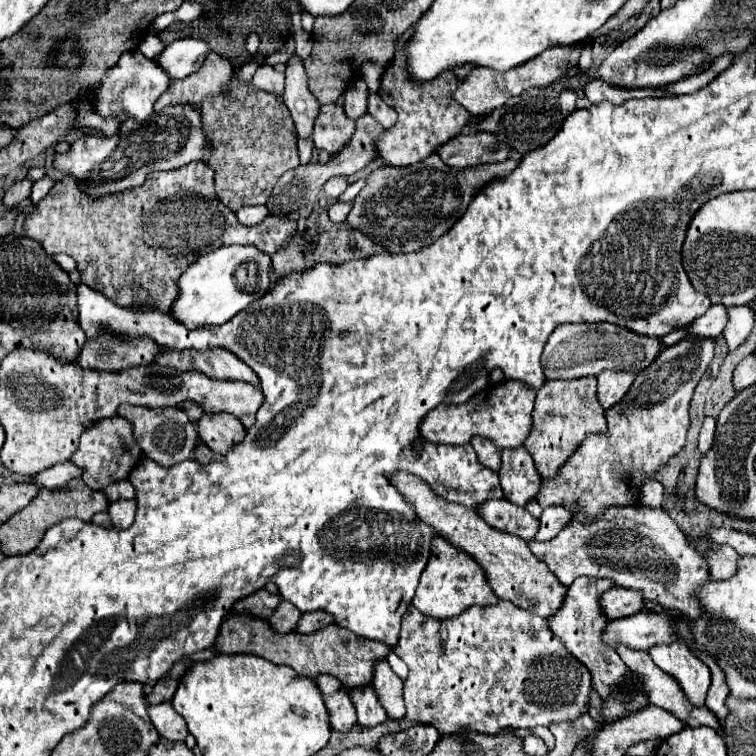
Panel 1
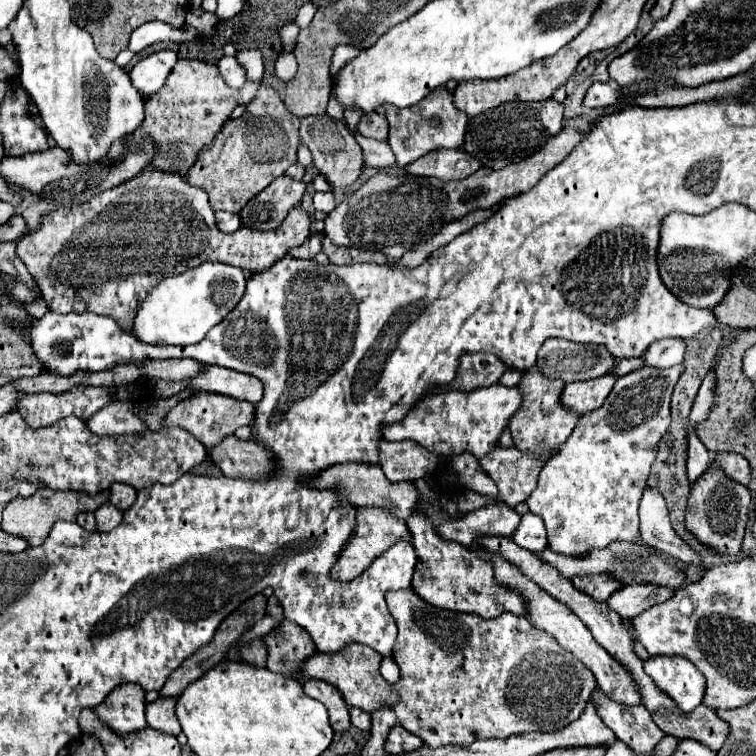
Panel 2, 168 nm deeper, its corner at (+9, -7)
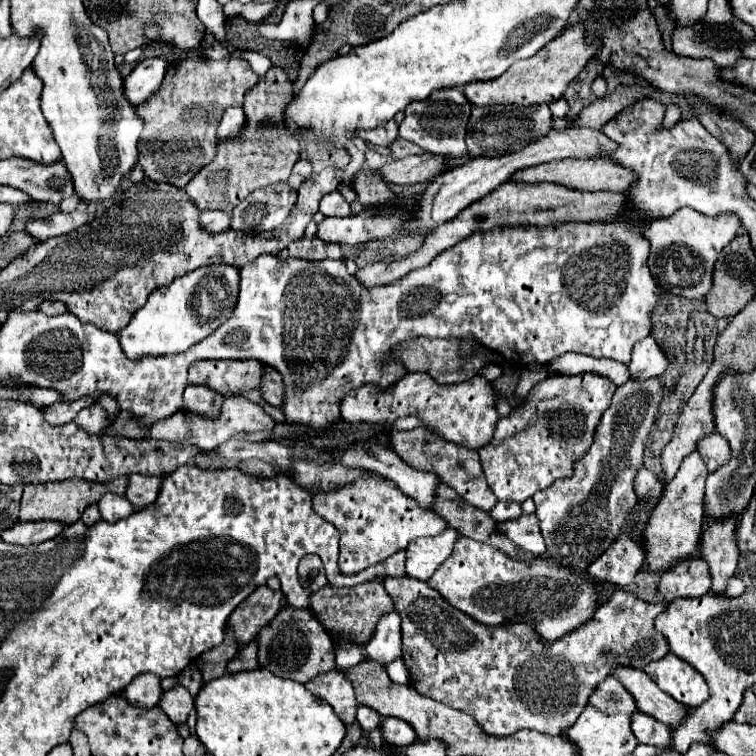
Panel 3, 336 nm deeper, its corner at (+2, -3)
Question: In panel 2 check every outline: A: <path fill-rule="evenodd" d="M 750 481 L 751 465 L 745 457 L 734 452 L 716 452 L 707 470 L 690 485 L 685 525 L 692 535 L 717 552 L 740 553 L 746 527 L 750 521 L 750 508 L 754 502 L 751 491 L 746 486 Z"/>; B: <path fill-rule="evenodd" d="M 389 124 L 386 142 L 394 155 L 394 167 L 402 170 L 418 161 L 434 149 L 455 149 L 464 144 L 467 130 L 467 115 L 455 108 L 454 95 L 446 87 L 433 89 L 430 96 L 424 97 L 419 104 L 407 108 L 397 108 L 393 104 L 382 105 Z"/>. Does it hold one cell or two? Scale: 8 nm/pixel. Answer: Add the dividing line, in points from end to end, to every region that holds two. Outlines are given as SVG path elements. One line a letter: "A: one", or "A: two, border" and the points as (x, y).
A: two, border (713, 461), (731, 478), (745, 485)
B: one

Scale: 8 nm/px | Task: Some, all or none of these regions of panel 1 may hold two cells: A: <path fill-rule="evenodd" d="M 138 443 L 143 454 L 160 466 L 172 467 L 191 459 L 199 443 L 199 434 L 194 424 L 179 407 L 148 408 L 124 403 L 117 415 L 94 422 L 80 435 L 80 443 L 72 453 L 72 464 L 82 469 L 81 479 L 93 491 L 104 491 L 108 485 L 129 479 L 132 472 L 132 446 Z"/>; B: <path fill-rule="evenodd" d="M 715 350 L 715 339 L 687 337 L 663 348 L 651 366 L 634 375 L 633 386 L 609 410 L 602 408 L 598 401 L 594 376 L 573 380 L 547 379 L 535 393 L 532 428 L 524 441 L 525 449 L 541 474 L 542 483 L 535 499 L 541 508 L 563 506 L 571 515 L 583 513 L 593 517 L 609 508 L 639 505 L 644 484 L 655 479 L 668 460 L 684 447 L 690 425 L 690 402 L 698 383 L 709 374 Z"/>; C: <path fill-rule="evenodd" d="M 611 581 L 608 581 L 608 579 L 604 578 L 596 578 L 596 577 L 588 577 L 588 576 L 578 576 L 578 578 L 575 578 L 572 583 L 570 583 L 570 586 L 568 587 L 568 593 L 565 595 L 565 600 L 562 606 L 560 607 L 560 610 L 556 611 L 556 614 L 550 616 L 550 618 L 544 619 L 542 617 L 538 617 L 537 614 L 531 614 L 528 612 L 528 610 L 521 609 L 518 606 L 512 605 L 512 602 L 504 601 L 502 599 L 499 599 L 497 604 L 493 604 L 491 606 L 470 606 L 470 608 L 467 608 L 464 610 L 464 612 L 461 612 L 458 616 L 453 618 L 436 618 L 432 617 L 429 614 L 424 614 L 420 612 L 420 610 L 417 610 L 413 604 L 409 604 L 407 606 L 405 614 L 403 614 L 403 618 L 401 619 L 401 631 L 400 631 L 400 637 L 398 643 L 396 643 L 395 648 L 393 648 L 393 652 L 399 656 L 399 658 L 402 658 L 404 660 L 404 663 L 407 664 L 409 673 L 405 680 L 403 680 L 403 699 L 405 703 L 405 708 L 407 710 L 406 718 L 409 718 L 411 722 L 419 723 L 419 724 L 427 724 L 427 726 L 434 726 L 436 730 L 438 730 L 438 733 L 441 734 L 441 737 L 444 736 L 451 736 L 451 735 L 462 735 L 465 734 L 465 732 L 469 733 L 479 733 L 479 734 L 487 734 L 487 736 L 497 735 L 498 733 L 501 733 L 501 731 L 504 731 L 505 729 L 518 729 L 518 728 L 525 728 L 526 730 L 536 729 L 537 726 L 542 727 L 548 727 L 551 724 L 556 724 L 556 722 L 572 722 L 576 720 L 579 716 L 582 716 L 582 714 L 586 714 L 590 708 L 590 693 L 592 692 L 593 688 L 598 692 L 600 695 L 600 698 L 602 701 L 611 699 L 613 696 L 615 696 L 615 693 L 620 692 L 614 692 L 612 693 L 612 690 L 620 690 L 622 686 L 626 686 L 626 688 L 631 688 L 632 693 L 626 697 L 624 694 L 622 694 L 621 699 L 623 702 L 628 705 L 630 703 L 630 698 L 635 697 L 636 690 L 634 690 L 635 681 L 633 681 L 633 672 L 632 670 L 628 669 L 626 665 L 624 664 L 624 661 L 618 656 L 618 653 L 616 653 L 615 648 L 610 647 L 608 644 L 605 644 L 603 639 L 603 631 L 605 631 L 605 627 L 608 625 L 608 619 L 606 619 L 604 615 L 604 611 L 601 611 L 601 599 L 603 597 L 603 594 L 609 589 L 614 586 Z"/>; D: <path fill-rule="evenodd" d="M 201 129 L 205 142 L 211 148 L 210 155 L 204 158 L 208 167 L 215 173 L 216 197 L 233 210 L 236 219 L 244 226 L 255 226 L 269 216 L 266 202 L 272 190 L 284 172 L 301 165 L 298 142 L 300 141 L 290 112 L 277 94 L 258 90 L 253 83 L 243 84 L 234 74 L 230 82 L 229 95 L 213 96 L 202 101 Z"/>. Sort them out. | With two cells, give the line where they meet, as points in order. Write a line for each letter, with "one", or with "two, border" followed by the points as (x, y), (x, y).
A: two, border (117, 415), (122, 415), (131, 423), (134, 438)
B: two, border (605, 410), (606, 428), (602, 432), (590, 432), (554, 474), (541, 477)
C: two, border (547, 619), (548, 628), (590, 672), (593, 687)
D: two, border (264, 205), (243, 205), (234, 211)

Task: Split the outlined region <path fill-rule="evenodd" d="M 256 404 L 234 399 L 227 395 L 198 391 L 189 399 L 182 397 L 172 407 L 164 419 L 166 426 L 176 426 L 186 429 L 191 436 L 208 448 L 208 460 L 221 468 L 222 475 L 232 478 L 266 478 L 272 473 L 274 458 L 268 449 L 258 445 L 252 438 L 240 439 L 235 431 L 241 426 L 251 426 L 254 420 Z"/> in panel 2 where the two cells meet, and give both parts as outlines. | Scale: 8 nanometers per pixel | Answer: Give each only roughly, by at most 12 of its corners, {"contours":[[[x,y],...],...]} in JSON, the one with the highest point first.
{"contours":[[[198,391],[164,419],[205,448],[251,426],[256,404]],[[231,434],[208,460],[232,478],[266,478],[274,458],[252,438]]]}

